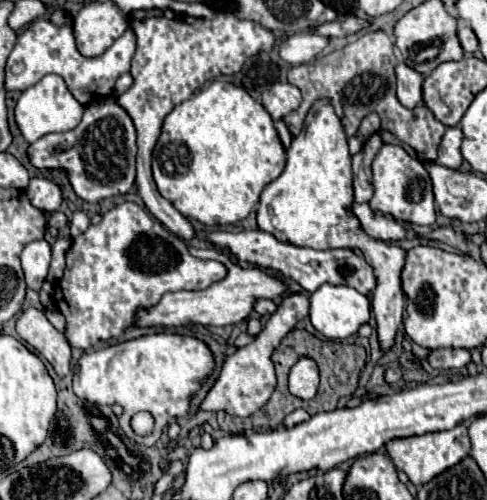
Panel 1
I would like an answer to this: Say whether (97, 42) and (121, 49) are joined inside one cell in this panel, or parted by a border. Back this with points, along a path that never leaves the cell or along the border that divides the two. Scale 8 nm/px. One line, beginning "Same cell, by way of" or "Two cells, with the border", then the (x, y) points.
Two cells, with the border (71, 22), (76, 46), (87, 57), (96, 57), (103, 54), (129, 27)

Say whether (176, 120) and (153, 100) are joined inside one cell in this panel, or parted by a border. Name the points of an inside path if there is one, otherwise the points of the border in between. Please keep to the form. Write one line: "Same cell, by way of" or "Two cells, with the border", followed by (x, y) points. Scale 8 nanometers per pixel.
Two cells, with the border (152, 169), (151, 159), (153, 151), (160, 137), (166, 116), (176, 106), (190, 99), (195, 91), (199, 91), (207, 83), (214, 81)

